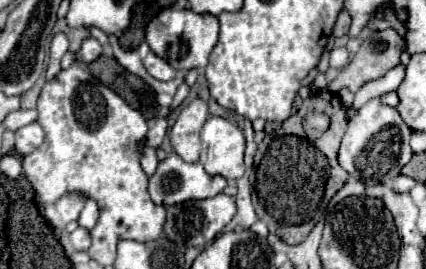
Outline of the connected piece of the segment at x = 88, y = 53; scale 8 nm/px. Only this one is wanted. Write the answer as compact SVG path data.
M86 38L84 44L82 44L82 48L80 48L80 52L78 52L78 58L80 58L84 64L90 64L90 62L94 62L100 54L102 54L100 42L94 40L94 38Z

